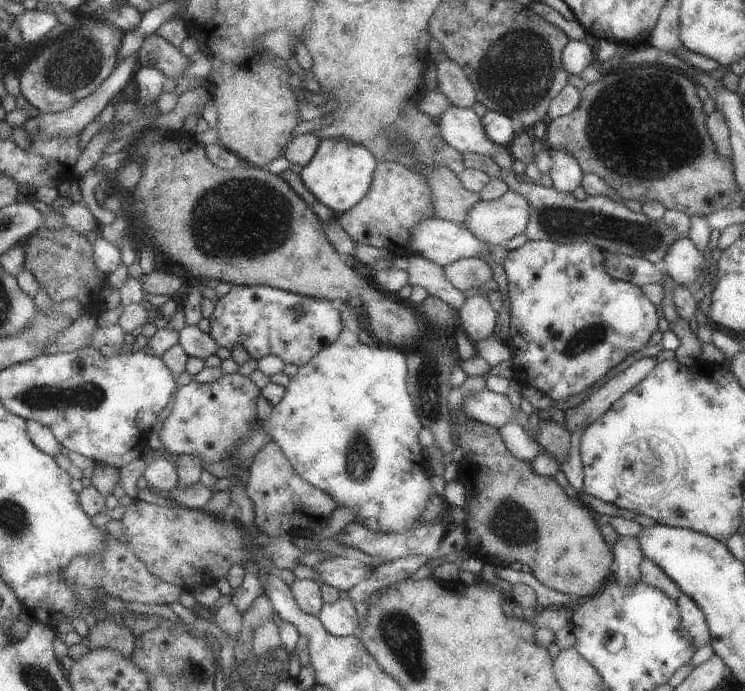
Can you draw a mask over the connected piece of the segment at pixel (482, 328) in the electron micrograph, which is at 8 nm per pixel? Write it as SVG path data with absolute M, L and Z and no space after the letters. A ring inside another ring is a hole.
M470 296L457 312L462 332L474 345L493 334L497 313L488 298Z

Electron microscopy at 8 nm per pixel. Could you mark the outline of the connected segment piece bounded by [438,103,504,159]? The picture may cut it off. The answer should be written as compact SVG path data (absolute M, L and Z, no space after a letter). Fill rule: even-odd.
M450 103L439 117L441 137L458 152L476 152L493 159L500 148L504 149L486 136L481 118L472 107L462 108Z

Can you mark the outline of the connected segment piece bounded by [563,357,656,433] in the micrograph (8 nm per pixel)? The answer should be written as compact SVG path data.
M645 357L623 370L604 385L600 385L595 392L580 404L564 410L563 427L569 432L574 432L579 427L584 427L600 418L610 405L640 382L656 365L655 357Z

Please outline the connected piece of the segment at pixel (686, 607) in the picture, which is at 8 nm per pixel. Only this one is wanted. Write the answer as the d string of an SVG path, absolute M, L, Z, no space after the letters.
M682 593L677 600L682 628L689 633L696 648L710 643L709 628L699 606Z

